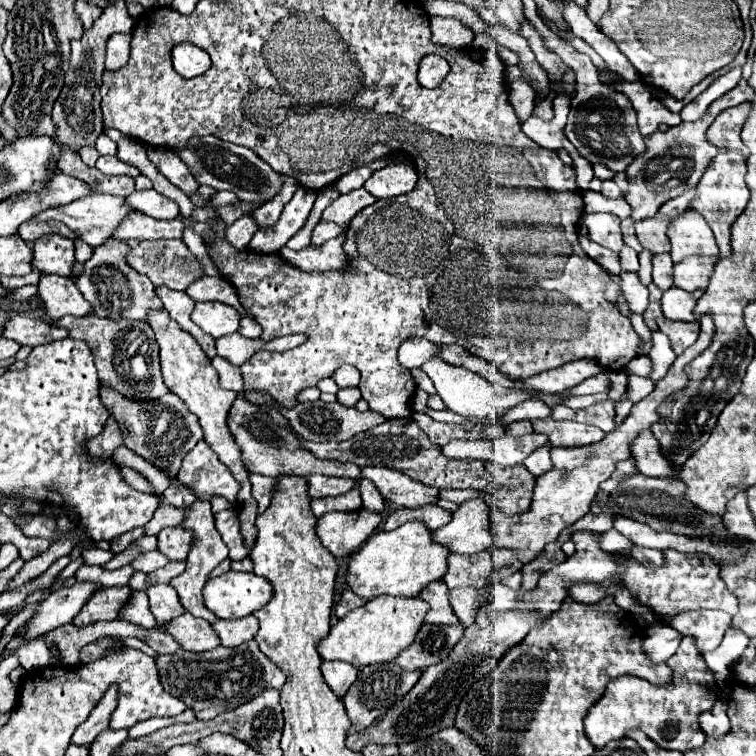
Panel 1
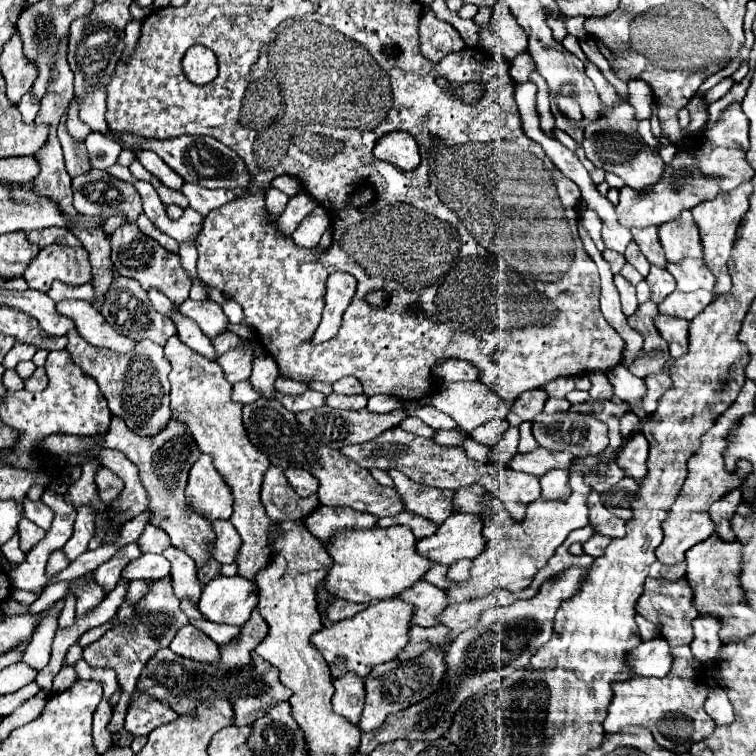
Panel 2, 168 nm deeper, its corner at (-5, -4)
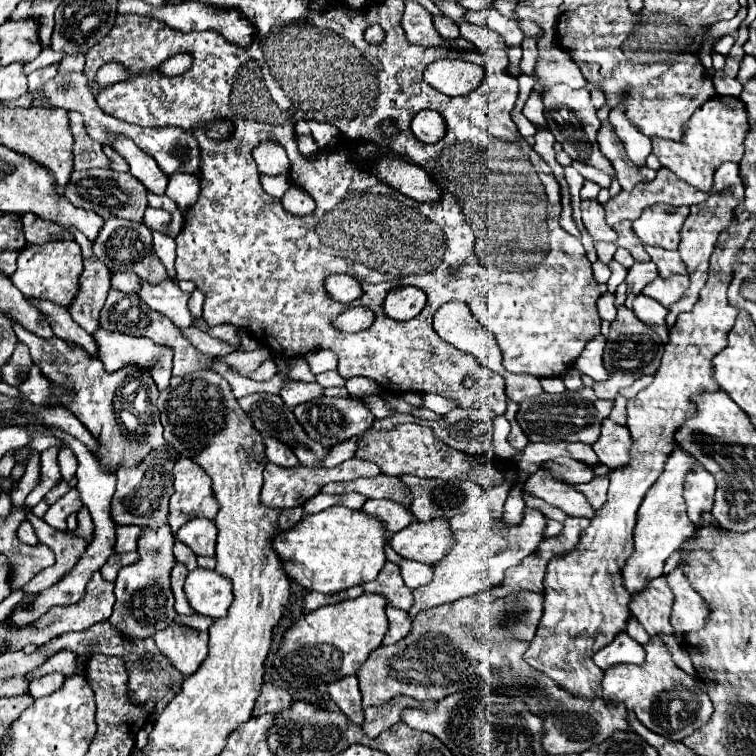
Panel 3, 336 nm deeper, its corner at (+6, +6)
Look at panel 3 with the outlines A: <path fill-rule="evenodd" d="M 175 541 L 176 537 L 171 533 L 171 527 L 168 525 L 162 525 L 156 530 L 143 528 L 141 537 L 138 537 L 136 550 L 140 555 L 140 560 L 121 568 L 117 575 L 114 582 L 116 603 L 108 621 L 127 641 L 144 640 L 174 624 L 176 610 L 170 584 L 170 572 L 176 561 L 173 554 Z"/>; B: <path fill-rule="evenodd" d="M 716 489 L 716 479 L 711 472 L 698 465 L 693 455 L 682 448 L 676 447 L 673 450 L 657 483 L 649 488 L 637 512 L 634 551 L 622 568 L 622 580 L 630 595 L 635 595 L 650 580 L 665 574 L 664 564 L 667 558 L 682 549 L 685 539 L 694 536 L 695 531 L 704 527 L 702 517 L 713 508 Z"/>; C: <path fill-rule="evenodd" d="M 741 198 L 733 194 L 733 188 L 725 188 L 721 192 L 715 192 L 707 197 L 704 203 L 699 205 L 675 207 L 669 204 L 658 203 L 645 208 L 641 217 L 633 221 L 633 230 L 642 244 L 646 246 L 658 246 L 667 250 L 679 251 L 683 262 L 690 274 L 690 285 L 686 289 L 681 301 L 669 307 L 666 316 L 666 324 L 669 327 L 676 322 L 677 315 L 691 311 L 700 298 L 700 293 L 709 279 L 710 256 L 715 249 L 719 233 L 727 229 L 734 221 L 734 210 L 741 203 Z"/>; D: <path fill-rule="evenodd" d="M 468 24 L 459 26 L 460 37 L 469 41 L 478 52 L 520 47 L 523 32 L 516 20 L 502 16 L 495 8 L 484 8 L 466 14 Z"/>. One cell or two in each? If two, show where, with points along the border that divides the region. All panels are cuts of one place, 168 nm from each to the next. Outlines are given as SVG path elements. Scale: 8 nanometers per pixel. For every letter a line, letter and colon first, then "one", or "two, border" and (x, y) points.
A: one
B: two, border (697, 465), (684, 478), (684, 490), (682, 492), (688, 518), (697, 529)
C: two, border (690, 208), (680, 228), (677, 244), (678, 250)
D: two, border (468, 23), (474, 22), (488, 25), (501, 37), (505, 47)

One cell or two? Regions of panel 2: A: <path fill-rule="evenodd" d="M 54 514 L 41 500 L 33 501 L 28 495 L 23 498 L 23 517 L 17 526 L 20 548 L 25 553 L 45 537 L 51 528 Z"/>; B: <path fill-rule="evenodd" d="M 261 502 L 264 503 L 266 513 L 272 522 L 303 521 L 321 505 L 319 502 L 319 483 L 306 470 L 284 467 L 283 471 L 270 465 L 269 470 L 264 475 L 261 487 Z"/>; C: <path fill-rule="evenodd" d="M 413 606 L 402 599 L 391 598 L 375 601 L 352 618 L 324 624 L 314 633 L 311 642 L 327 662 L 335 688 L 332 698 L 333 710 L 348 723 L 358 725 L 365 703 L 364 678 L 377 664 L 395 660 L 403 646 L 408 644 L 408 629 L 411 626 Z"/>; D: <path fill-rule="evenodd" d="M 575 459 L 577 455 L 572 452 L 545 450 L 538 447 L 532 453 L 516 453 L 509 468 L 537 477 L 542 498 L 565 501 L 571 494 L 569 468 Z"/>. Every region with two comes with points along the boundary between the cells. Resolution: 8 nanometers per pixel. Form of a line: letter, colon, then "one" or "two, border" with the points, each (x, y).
A: two, border (23, 517), (33, 521), (45, 531)
B: two, border (283, 471), (283, 476), (288, 484), (299, 495), (305, 497), (315, 492), (318, 493)
C: two, border (333, 679), (349, 672), (355, 673), (362, 679)
D: two, border (568, 469), (553, 468), (538, 478)

